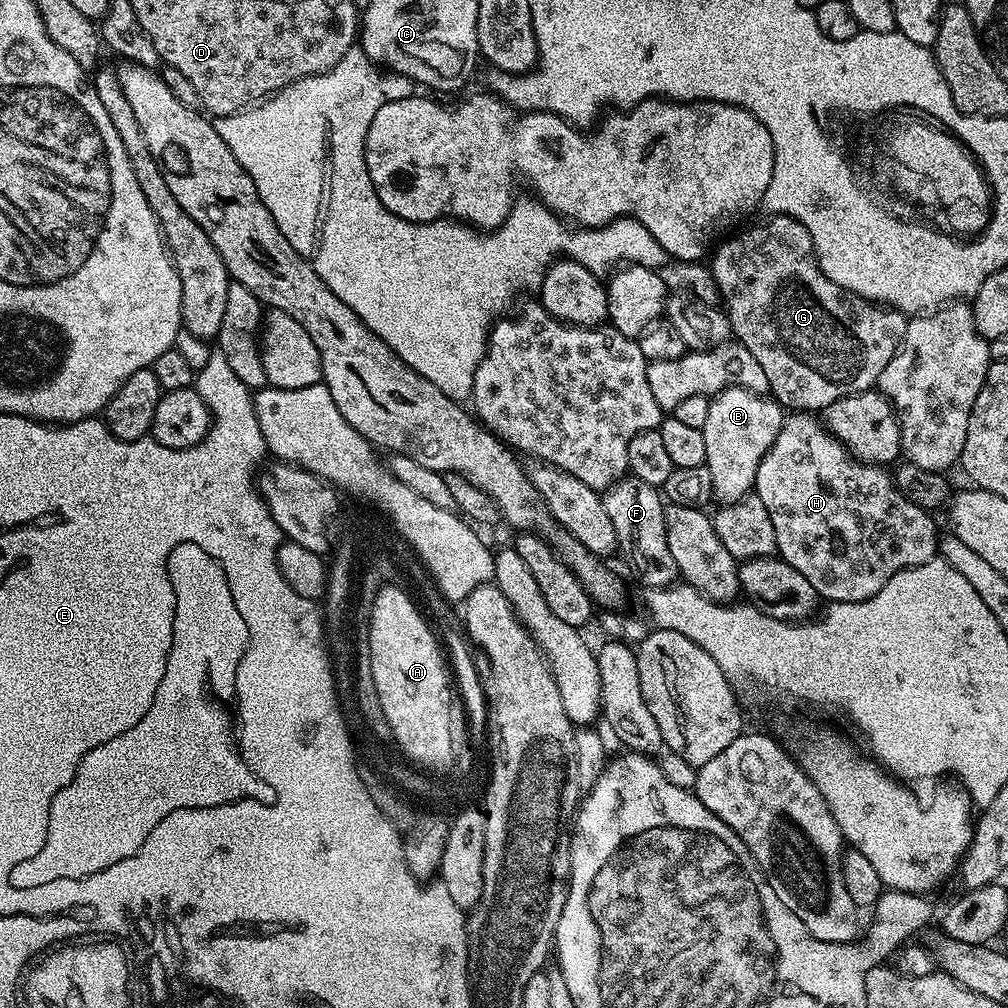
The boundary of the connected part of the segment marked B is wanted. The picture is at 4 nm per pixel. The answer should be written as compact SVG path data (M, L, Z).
M723 388L717 396L710 399L710 415L706 417L706 426L703 428L706 438L706 458L704 463L710 470L710 482L712 483L712 495L721 505L733 504L743 496L753 491L758 466L770 450L774 438L782 430L786 419L785 409L771 395L751 392L748 388Z

